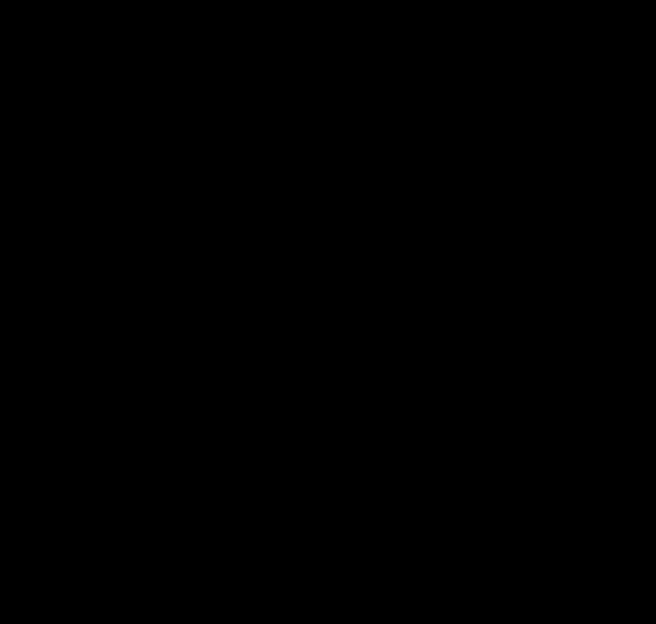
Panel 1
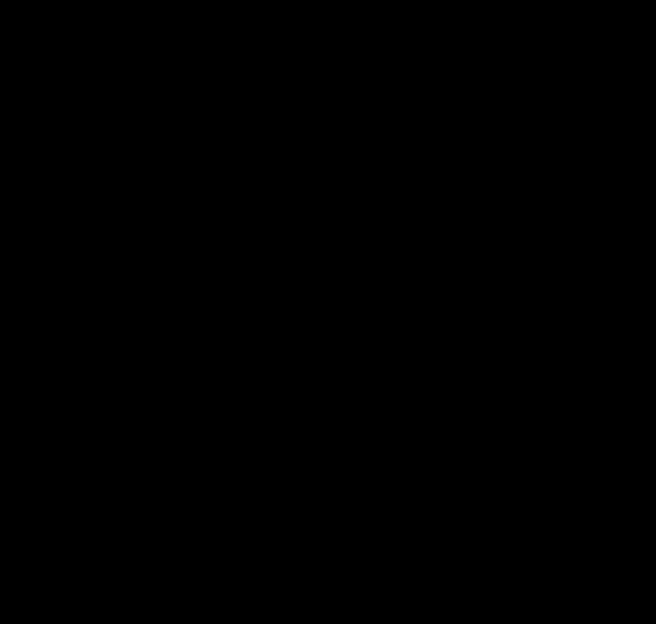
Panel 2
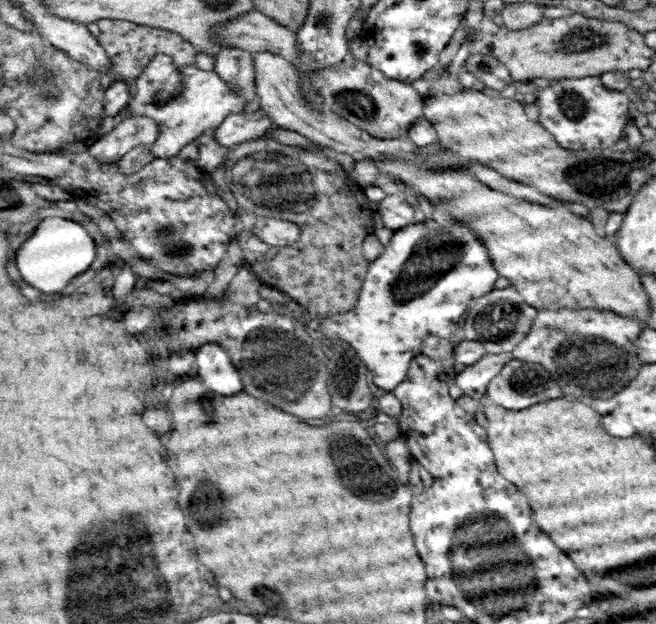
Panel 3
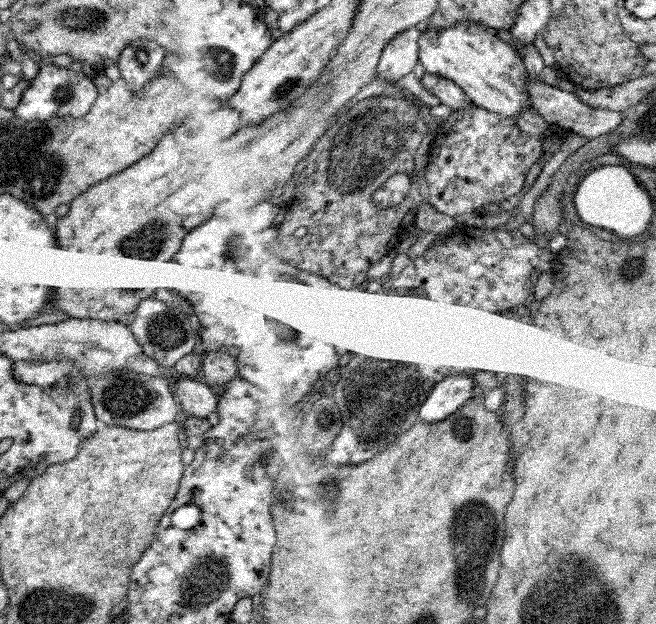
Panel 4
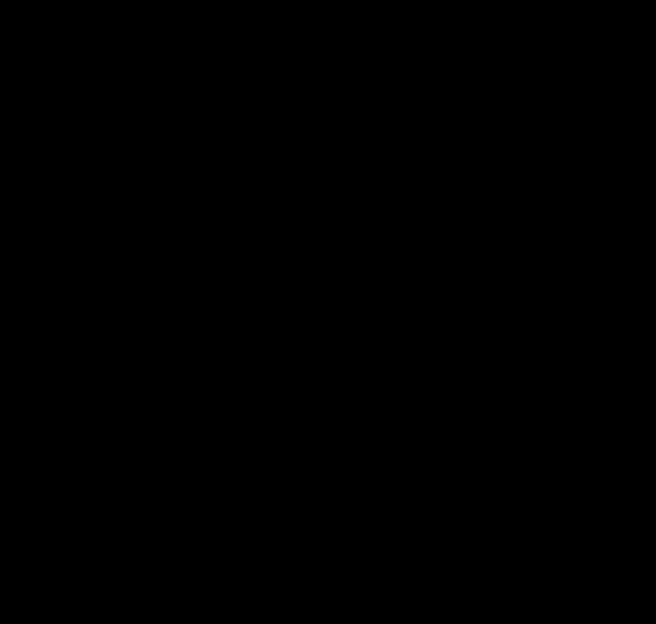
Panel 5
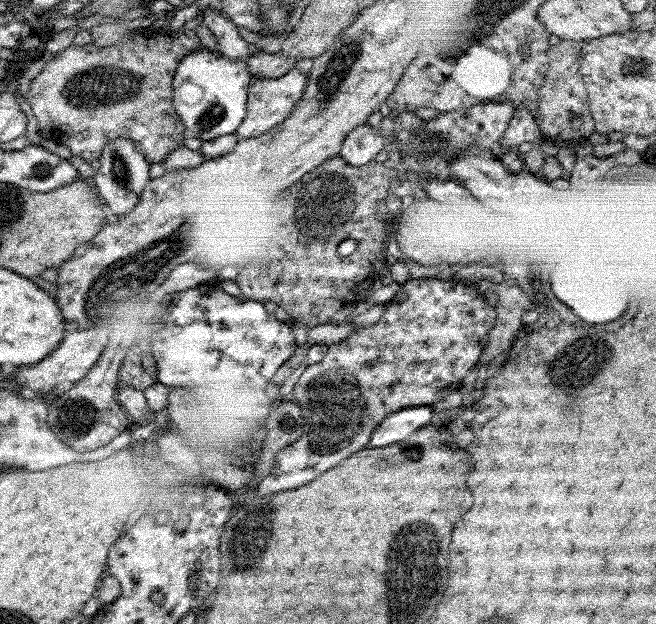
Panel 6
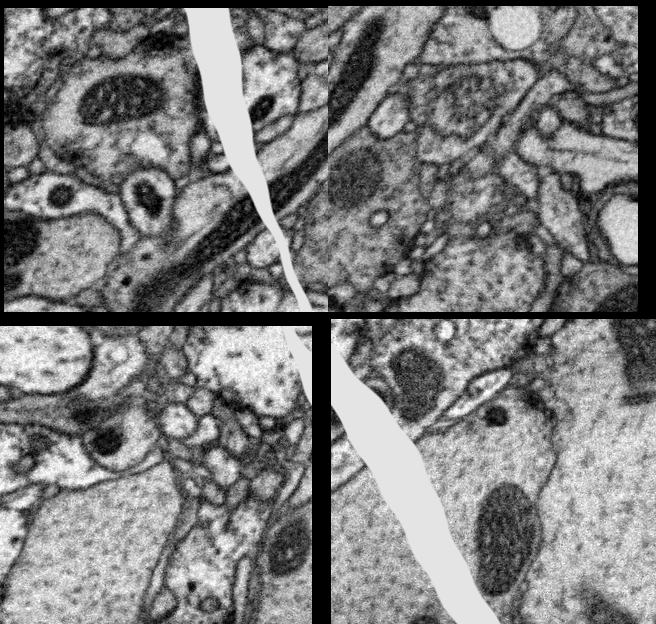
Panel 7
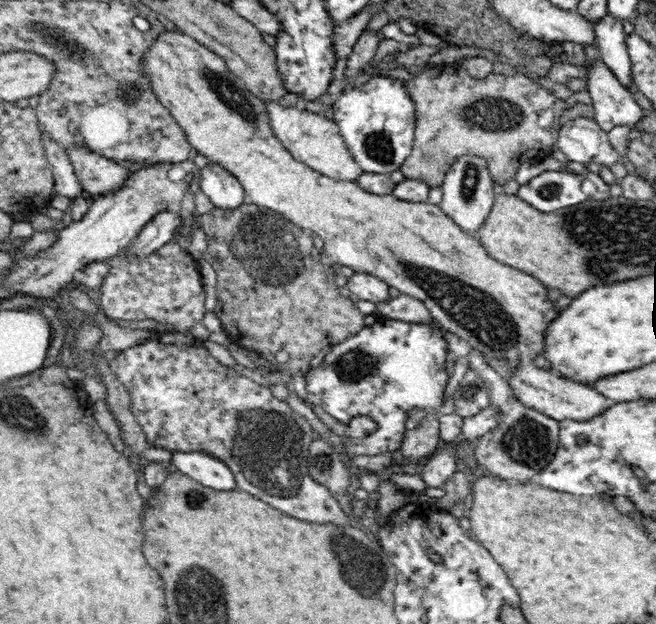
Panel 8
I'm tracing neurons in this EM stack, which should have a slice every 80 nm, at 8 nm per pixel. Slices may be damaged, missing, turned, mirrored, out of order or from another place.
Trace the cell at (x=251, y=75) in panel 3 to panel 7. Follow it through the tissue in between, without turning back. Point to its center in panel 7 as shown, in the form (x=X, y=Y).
(x=389, y=116)

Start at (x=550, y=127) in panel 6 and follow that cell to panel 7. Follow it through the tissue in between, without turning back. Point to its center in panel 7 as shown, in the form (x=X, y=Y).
(x=587, y=39)

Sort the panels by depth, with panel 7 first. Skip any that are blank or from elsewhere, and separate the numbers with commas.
7, 6, 8, 4, 3

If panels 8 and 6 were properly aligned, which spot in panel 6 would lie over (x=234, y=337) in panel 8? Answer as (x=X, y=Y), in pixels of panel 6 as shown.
(x=363, y=292)

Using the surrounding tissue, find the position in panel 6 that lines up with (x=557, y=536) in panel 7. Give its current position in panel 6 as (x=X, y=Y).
(x=467, y=578)

